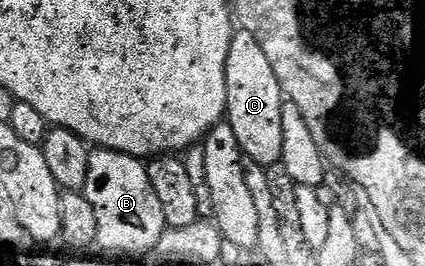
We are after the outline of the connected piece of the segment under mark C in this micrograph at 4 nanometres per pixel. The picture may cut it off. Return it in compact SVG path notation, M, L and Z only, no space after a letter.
M241 29L233 33L230 52L226 56L226 88L228 89L226 121L234 128L234 136L238 140L243 156L252 157L258 165L265 168L277 165L282 156L282 108L286 95L278 84L278 76L274 76L274 68L270 68L270 60L266 60L266 52L262 52L258 40L248 30Z

